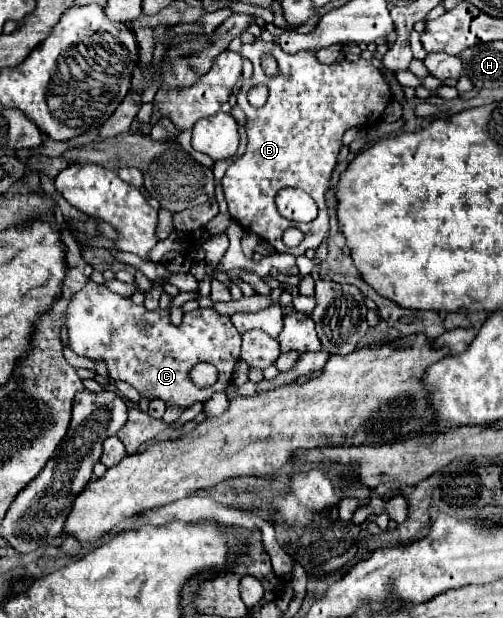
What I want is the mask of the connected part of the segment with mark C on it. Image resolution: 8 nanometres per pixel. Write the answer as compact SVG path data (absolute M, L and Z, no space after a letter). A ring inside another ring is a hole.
M89 281L69 303L65 327L69 329L69 347L83 357L103 361L107 365L107 371L113 381L127 381L133 385L143 397L149 401L161 399L167 407L191 407L193 403L205 403L213 393L223 391L231 385L235 363L239 361L239 349L241 349L241 333L231 323L231 317L219 315L215 309L195 309L191 313L183 315L183 323L175 327L169 319L169 309L157 307L155 311L147 311L143 305L135 305L129 297L121 297L107 287L101 287L93 281ZM197 363L213 363L219 371L219 379L211 387L195 387L189 379L189 371Z

